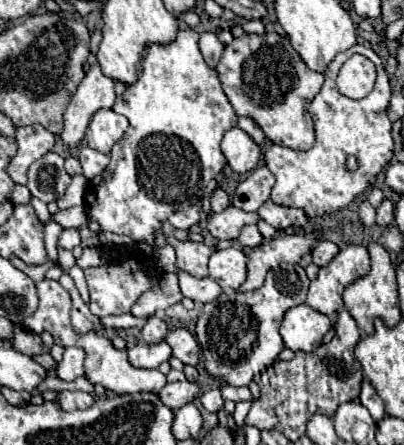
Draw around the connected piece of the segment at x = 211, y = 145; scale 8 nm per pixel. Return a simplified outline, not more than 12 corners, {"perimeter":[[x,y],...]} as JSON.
{"perimeter":[[178,30],[114,112],[88,228],[128,250],[198,206],[238,118]]}

